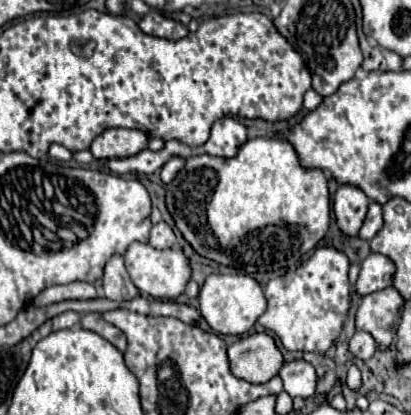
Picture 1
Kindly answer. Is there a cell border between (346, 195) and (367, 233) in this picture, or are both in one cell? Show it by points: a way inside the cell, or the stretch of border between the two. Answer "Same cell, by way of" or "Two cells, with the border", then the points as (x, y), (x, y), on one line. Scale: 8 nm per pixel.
Two cells, with the border (359, 235), (359, 230), (361, 229), (363, 222), (365, 221), (365, 216), (367, 215), (367, 210), (370, 201)

